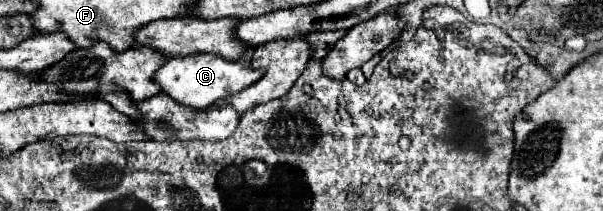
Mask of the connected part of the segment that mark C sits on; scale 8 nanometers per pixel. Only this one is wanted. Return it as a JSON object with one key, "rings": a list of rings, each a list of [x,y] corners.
{"rings":[[[195,54],[195,56],[187,56],[187,58],[171,58],[169,62],[165,62],[161,66],[161,70],[157,70],[155,82],[159,82],[163,86],[163,92],[169,94],[171,98],[175,98],[179,104],[187,104],[195,110],[201,110],[201,108],[215,104],[217,100],[223,100],[223,98],[251,86],[261,76],[263,76],[263,70],[247,68],[241,62],[233,62],[233,60],[221,58],[217,54]]]}

